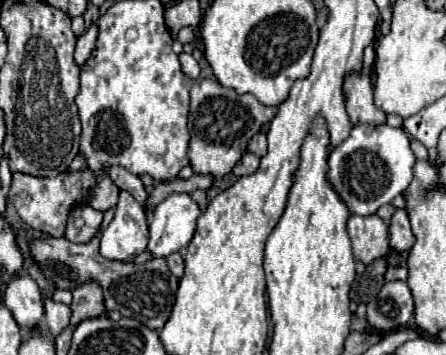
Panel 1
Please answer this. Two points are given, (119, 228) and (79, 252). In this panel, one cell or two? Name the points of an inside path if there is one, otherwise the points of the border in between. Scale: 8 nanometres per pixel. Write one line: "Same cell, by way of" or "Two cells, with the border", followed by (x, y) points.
Two cells, with the border (115, 207), (116, 214), (114, 219), (112, 219), (108, 228), (100, 237), (100, 253), (106, 259), (111, 259), (112, 261), (134, 263)

